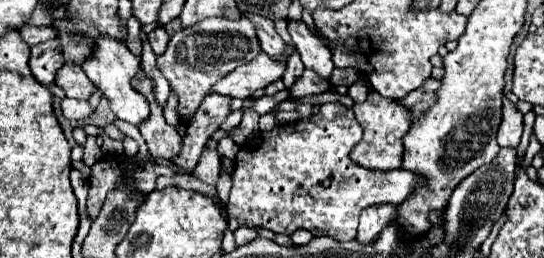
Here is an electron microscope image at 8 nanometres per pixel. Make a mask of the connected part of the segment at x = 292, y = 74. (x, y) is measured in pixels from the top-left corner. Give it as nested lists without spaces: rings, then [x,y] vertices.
[[[294,50],[294,54],[290,54],[290,58],[288,58],[288,66],[286,66],[286,72],[282,76],[282,82],[286,84],[286,88],[290,88],[300,78],[302,70],[304,70],[304,66],[302,66],[300,54],[298,54],[298,50]]]

